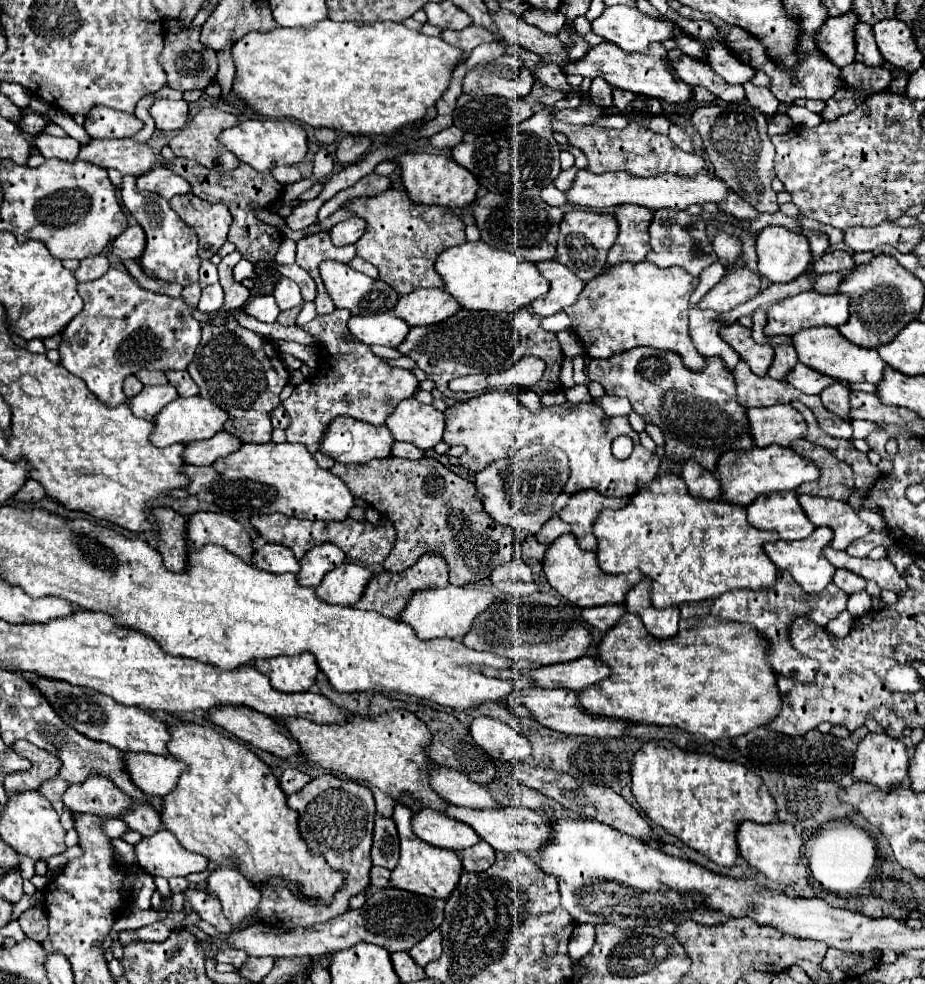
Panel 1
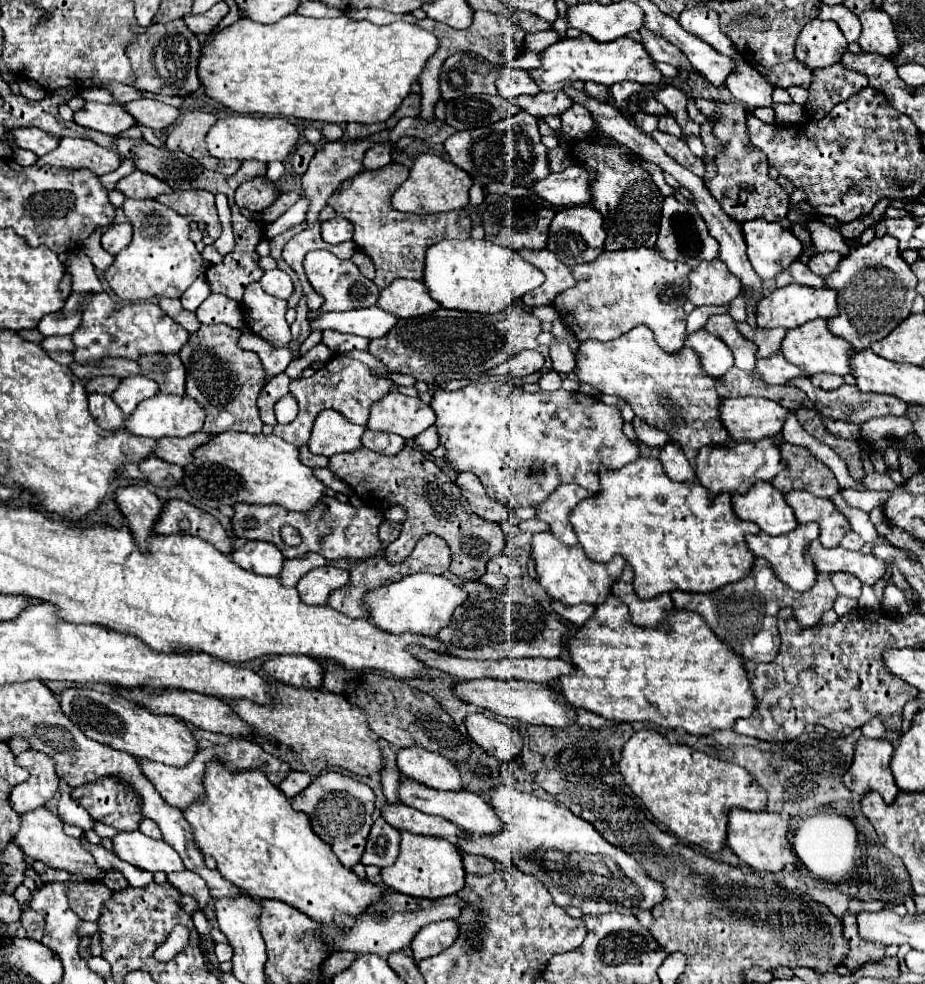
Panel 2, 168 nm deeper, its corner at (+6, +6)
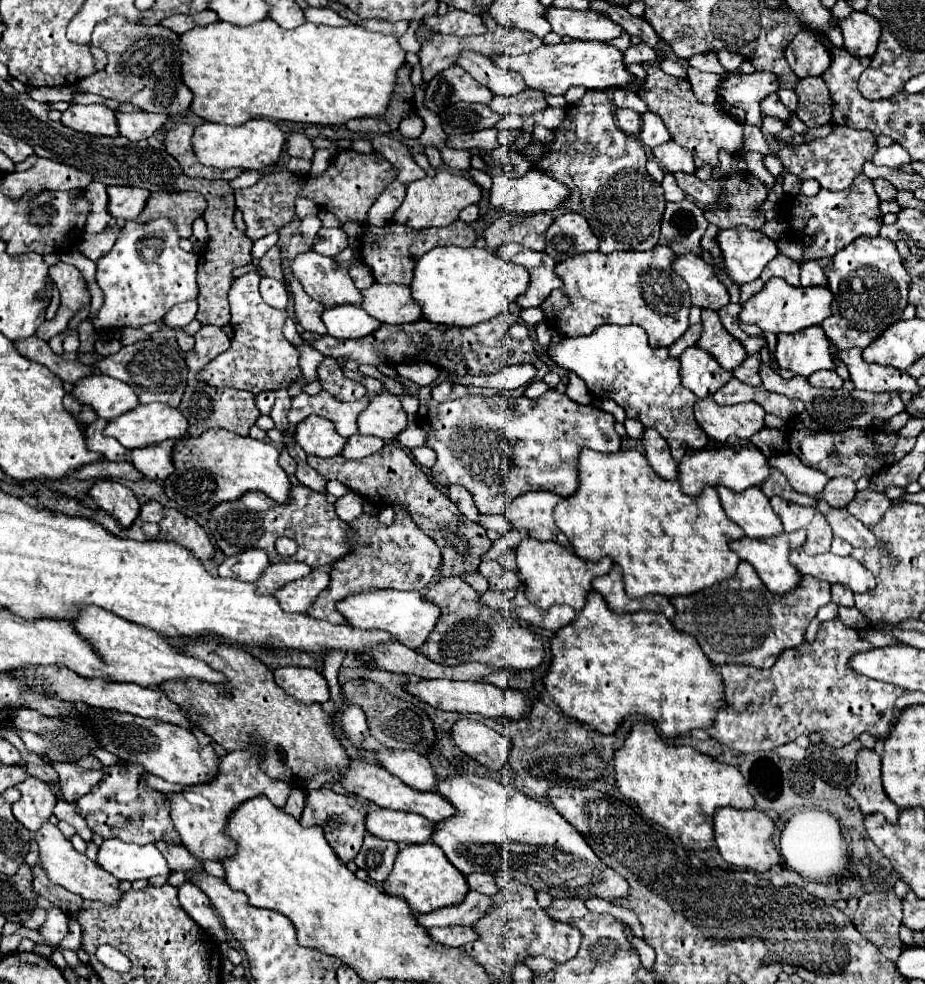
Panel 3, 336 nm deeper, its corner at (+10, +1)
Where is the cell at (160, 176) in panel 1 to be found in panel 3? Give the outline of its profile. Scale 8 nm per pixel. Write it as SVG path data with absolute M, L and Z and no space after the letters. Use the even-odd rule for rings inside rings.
M107 187L107 197L109 197L107 211L113 217L137 219L137 215L143 211L147 203L149 191L135 187Z

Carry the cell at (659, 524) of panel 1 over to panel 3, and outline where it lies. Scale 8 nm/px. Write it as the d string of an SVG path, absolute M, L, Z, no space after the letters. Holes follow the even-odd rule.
M585 449L579 455L577 471L577 493L555 505L555 525L567 535L575 555L581 559L599 561L601 557L611 557L623 571L625 593L629 597L639 599L651 593L665 597L689 595L735 575L739 557L729 549L729 539L743 537L743 531L725 515L715 487L705 487L697 497L683 495L683 491L679 491L679 481L665 481L655 475L647 457L639 451L619 451L607 455Z

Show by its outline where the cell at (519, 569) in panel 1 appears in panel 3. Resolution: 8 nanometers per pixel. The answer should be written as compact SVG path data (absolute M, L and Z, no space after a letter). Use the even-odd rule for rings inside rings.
M483 561L477 571L489 581L489 589L493 591L513 591L521 585L519 577L501 567L497 561Z

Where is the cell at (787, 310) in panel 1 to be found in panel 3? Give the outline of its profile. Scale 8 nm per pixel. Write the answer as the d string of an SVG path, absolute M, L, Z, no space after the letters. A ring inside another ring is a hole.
M771 277L759 293L755 293L739 313L741 323L753 323L765 333L797 333L801 329L821 325L831 315L831 291L827 287L793 287L779 277Z

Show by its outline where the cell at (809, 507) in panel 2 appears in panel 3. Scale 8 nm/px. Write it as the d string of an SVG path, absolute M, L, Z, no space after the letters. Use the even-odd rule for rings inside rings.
M771 497L771 507L779 515L785 531L807 531L807 541L803 545L803 551L807 555L819 555L829 551L833 533L827 519L815 507L801 507L779 497Z

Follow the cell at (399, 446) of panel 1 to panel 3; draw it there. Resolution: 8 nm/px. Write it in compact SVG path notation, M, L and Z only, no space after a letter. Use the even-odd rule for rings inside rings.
M353 435L351 439L347 439L341 455L345 459L361 459L361 457L373 455L375 451L379 451L379 447L383 447L383 439L379 439L379 437Z

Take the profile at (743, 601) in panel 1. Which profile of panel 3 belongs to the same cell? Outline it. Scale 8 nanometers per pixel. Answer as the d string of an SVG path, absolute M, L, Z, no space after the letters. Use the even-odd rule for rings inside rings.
M741 561L733 577L687 597L673 597L671 603L677 611L673 625L677 631L693 635L711 663L737 663L769 669L781 651L803 643L809 621L819 607L831 601L829 587L831 585L821 579L803 575L793 591L775 595L765 589L755 569Z

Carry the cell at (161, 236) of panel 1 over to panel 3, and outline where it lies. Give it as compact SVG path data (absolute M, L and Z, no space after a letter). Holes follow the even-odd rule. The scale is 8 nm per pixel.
M169 219L151 223L127 221L113 249L97 261L97 285L103 291L103 307L93 315L93 327L97 331L141 327L163 319L173 305L197 299L197 259L195 253L181 251L179 235Z

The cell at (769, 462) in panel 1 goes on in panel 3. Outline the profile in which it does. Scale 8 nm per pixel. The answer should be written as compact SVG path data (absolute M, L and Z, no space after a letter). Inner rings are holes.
M735 439L731 443L709 443L705 449L687 453L679 463L679 483L685 495L699 495L699 491L703 491L707 485L725 485L733 491L745 491L749 487L761 485L767 479L769 471L771 467L767 463L767 457L753 443Z

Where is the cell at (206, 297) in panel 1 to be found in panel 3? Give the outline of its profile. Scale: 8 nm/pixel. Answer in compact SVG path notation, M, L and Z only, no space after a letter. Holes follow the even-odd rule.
M185 301L185 303L171 307L167 311L167 315L163 317L163 321L167 327L177 329L177 327L189 325L195 319L195 315L197 315L197 301Z

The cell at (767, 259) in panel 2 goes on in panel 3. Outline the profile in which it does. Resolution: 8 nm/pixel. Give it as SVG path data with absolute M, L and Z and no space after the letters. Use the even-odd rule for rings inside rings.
M747 227L719 231L715 241L725 261L725 273L739 285L755 281L763 267L777 255L775 241Z

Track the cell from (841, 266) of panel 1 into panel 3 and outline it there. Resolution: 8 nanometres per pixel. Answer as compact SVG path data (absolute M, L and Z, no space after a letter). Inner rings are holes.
M815 259L807 261L801 265L801 285L811 287L811 285L827 285L825 277L825 267L831 263L831 259Z

